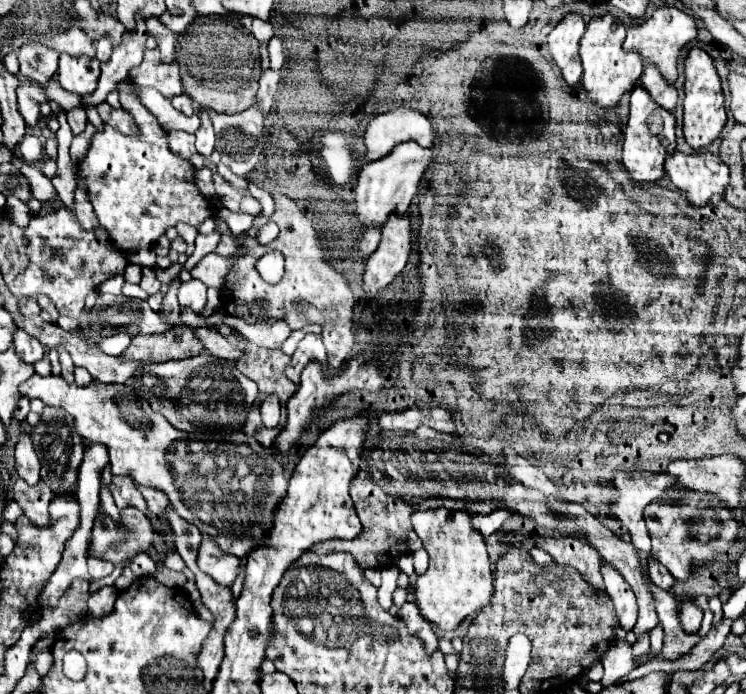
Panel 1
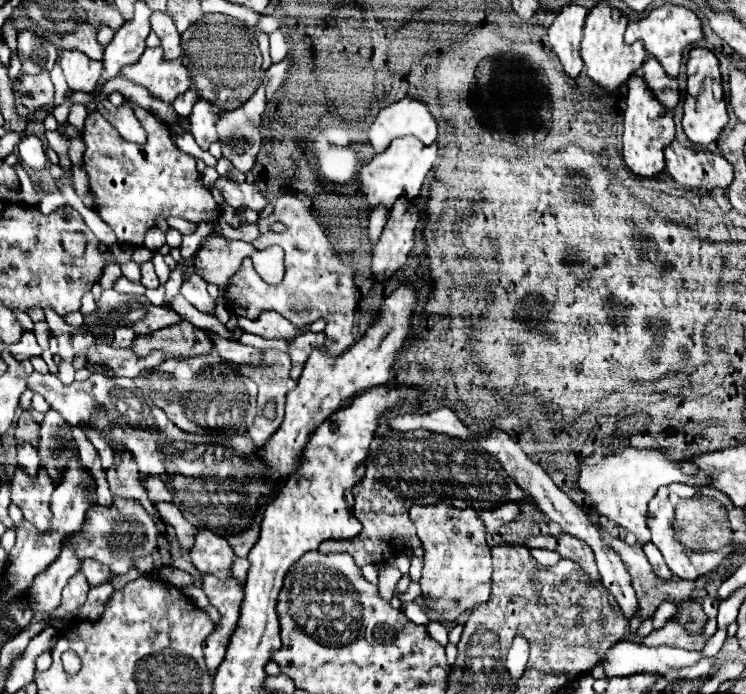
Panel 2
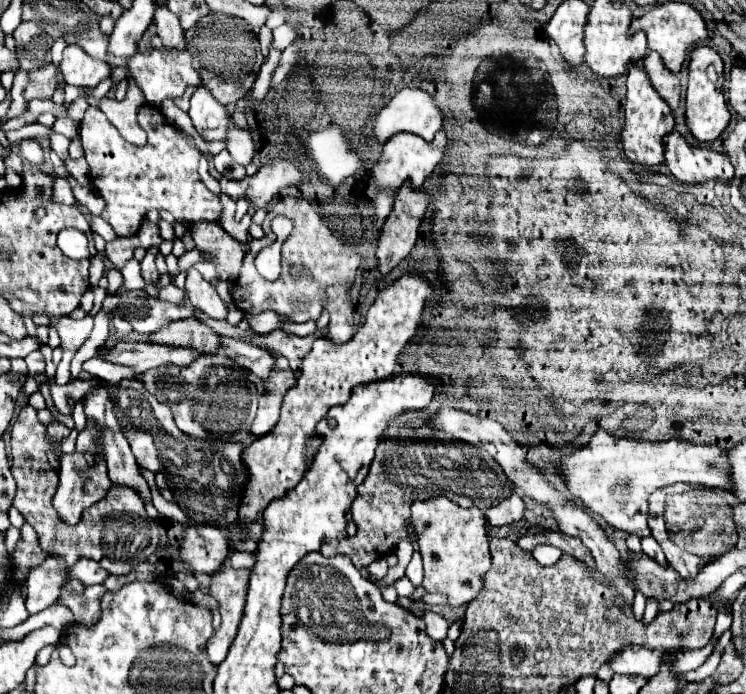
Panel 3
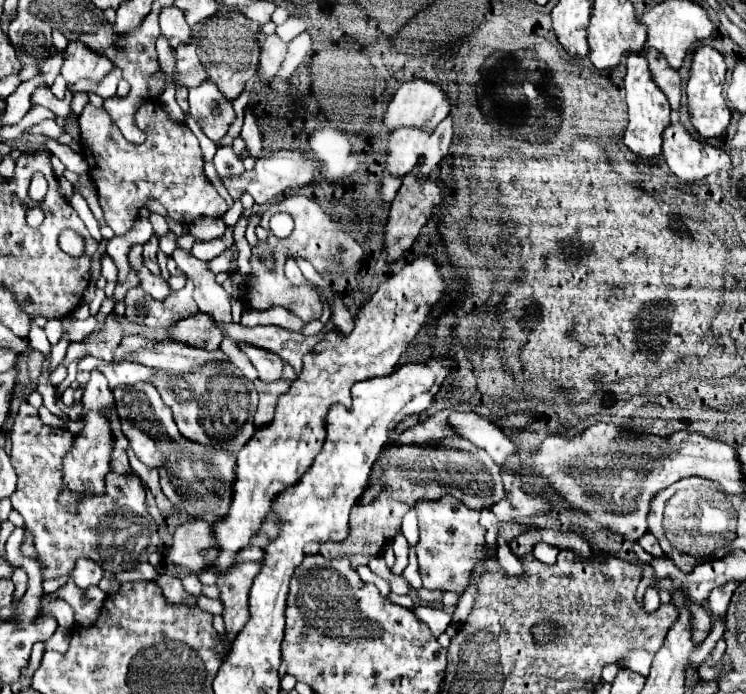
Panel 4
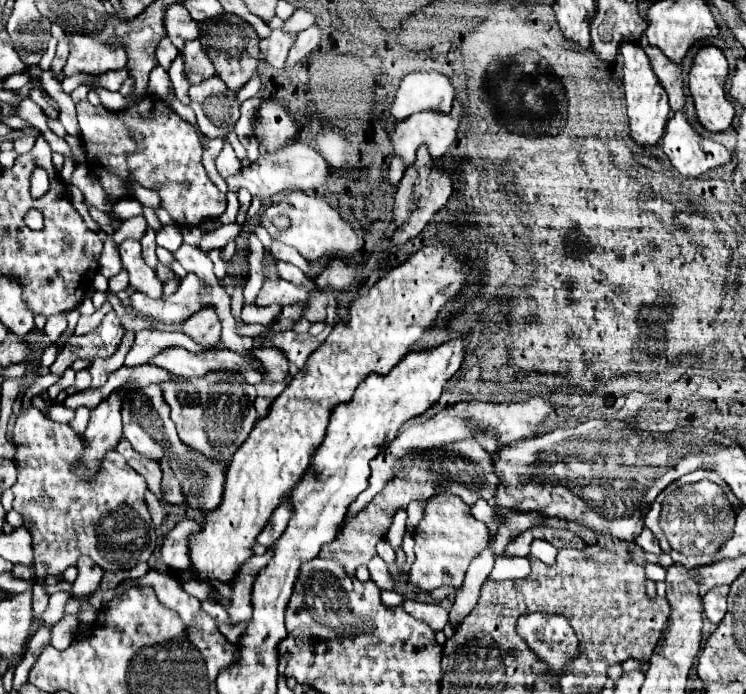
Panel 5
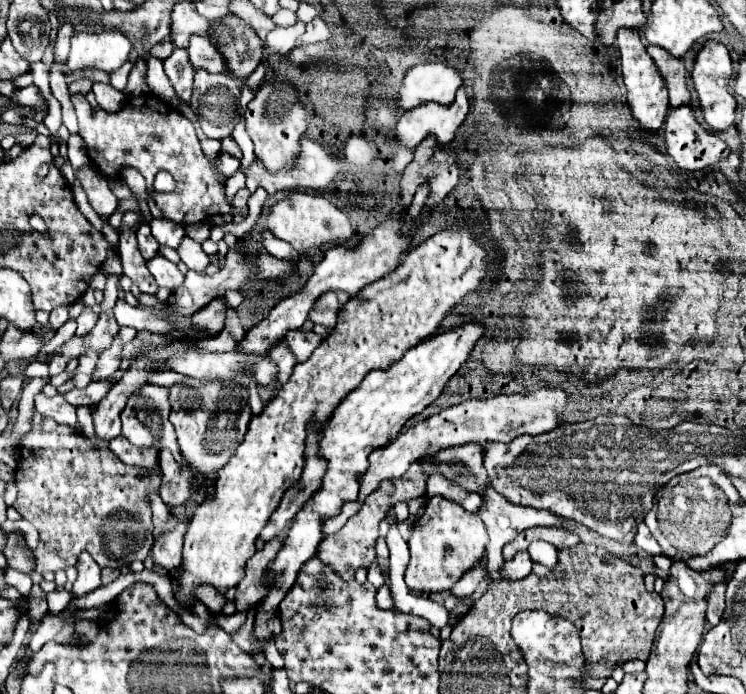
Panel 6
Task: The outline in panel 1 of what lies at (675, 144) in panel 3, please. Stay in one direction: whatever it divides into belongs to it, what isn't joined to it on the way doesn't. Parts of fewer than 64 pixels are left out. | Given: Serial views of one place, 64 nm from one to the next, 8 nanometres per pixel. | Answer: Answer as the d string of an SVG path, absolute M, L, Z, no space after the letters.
M674 150L666 156L666 174L696 206L708 204L714 194L724 194L730 182L730 168L719 155L708 151L684 154Z

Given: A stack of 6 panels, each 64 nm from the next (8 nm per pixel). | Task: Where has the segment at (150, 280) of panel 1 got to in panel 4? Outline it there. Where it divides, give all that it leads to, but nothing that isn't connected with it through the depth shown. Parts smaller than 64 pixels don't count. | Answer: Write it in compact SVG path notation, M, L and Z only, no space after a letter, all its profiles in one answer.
M152 236L152 238L144 244L144 264L146 264L154 274L160 274L160 268L158 268L158 262L156 262L156 252L158 252L158 238Z

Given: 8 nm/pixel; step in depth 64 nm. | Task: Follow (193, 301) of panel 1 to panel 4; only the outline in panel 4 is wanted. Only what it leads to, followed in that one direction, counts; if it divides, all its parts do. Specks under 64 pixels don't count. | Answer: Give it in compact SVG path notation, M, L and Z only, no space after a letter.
M178 248L172 258L178 262L178 266L186 272L188 278L194 280L194 300L202 312L212 314L218 322L230 324L232 314L230 314L230 298L224 292L224 288L216 282L214 272L208 268L206 260L200 260L192 256L190 250Z

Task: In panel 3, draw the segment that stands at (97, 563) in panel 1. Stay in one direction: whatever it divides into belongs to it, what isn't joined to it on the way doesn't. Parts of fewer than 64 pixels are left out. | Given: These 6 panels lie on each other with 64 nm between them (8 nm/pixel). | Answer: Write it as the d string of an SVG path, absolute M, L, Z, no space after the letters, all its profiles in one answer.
M82 558L82 560L78 560L78 562L70 568L64 584L70 580L80 580L84 586L102 584L106 576L108 576L108 572L106 572L98 562L88 560L88 558Z

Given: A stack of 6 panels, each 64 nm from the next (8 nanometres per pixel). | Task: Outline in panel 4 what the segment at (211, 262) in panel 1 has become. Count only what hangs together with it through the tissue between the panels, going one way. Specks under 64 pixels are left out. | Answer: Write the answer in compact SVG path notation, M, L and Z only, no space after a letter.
M200 218L196 222L192 222L188 226L190 234L196 236L196 240L212 240L224 234L226 224L222 222L222 218Z

